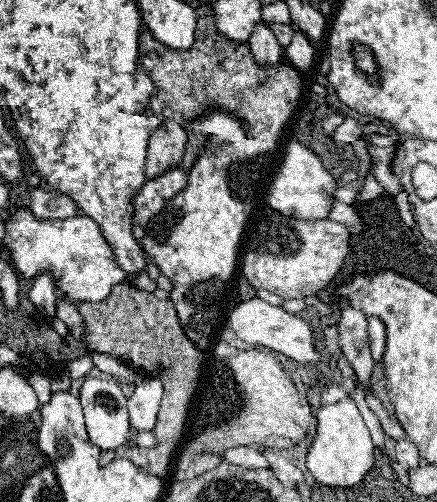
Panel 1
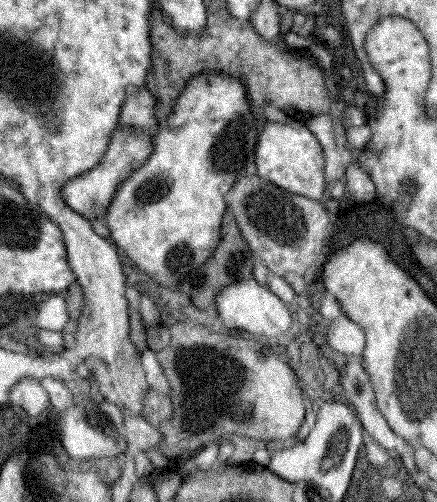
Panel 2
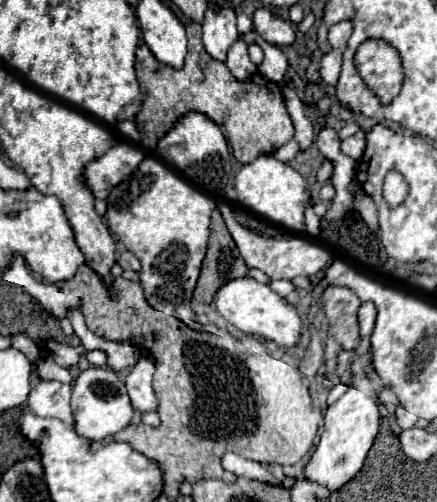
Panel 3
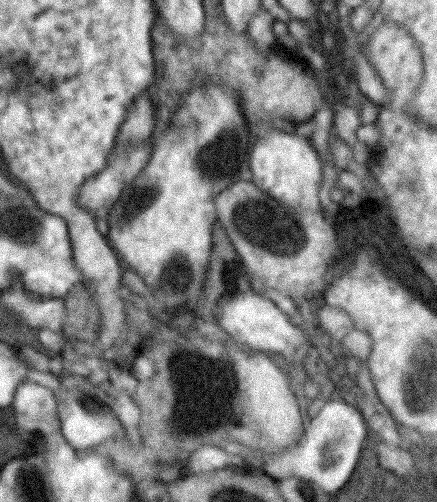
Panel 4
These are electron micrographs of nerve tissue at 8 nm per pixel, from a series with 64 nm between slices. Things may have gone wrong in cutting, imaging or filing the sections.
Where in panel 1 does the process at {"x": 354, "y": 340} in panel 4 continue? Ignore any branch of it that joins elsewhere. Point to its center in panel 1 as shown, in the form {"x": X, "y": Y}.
{"x": 378, "y": 338}

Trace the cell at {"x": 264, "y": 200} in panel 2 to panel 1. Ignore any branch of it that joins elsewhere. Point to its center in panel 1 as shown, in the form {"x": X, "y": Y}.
{"x": 292, "y": 259}

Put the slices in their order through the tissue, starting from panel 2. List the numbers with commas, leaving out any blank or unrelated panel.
2, 4, 3, 1

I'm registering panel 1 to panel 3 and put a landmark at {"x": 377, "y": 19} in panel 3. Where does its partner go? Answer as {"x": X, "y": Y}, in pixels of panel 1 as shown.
{"x": 362, "y": 14}

